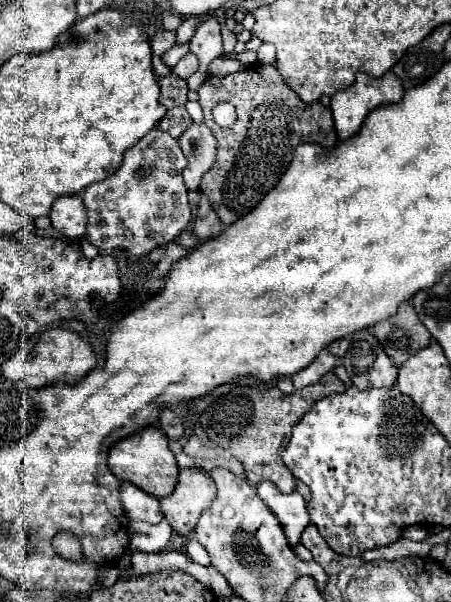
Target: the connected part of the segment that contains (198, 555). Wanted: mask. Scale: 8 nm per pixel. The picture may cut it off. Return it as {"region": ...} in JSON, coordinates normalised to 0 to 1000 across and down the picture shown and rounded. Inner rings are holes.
{"region":[[[424,894],[419,900],[415,900],[415,924],[428,930],[428,934],[437,934],[437,937],[463,937],[463,920],[459,920],[459,914],[450,914],[450,907],[432,897],[432,894]]]}

